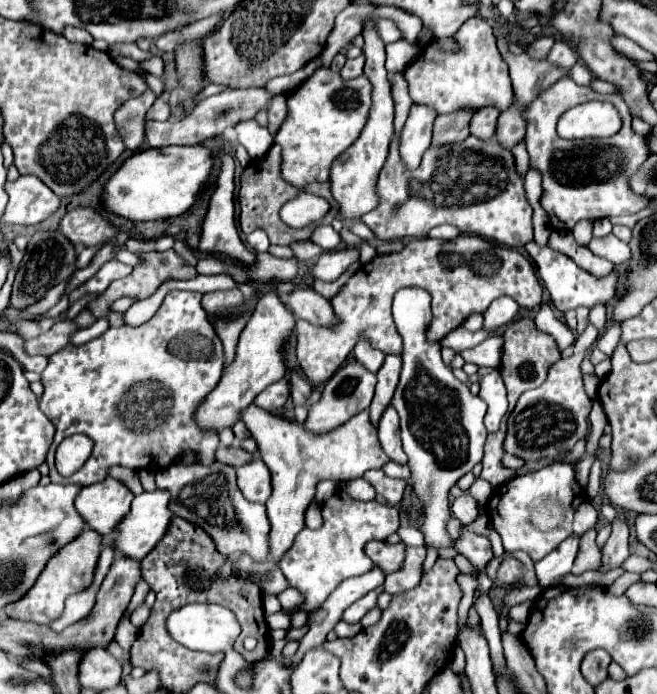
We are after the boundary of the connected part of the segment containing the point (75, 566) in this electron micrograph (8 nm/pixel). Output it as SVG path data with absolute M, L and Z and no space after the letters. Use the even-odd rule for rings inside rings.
M85 528L81 536L69 542L49 560L39 580L35 582L35 586L21 600L7 604L3 608L3 614L13 620L25 620L25 622L35 622L35 624L51 624L53 620L57 620L65 608L67 596L77 594L93 584L93 574L97 568L101 544L103 544L103 536L99 532L93 532L91 528Z

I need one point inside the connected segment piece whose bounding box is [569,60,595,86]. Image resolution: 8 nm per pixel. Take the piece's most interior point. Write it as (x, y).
(581, 74)

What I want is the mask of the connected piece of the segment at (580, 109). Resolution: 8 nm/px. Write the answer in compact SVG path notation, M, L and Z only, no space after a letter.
M581 104L559 118L557 132L561 138L601 138L613 136L615 128L611 128L605 104Z

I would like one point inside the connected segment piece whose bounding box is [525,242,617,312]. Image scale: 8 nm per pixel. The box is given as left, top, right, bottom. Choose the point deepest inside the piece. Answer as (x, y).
(570, 286)

